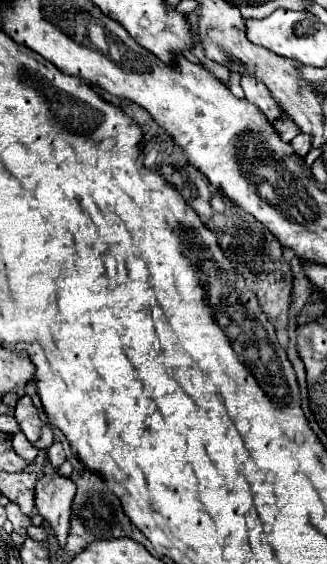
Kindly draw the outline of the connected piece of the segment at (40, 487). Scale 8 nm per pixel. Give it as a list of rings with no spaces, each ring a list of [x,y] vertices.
[[[46,474],[36,482],[36,510],[50,524],[60,548],[70,534],[70,506],[76,494],[74,482],[60,474]]]

